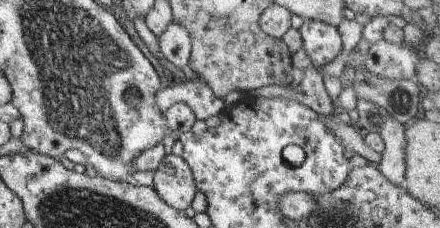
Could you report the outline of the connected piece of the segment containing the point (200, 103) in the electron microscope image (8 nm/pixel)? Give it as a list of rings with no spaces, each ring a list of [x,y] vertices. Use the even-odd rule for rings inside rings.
[[[191,79],[191,81],[185,81],[185,83],[177,82],[176,86],[169,87],[169,89],[159,89],[155,95],[155,107],[159,107],[161,115],[165,118],[165,113],[169,110],[169,107],[172,107],[175,103],[185,103],[197,120],[207,120],[209,117],[220,116],[227,106],[224,104],[224,101],[218,99],[216,95],[209,89],[209,85],[205,83],[203,79]]]

